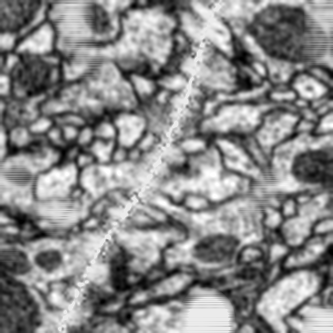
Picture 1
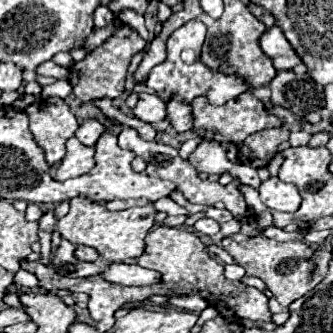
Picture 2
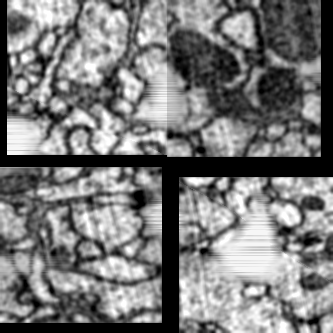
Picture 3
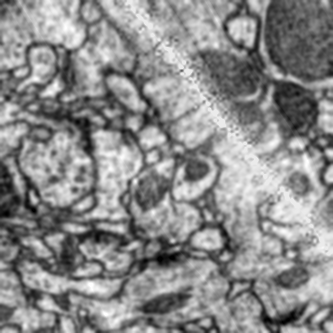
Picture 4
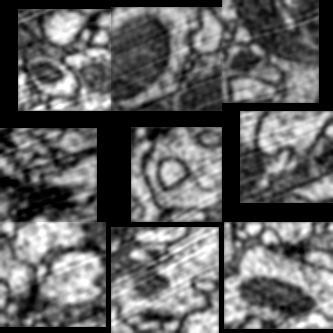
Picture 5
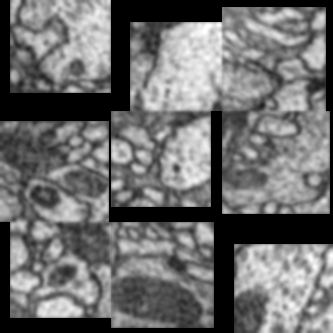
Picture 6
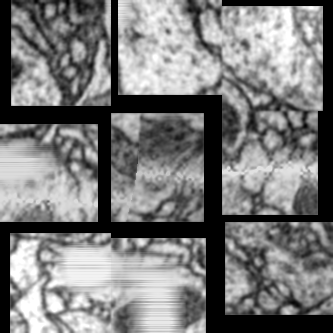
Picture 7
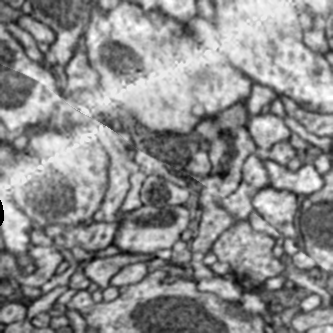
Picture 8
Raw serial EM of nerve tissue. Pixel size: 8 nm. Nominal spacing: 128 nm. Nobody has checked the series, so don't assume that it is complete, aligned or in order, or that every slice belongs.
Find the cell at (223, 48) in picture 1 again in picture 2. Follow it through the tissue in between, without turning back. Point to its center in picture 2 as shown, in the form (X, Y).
(104, 17)

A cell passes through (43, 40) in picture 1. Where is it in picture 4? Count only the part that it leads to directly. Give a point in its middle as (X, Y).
(244, 31)

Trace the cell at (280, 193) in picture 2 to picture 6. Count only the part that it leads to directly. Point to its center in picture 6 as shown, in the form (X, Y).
(60, 311)

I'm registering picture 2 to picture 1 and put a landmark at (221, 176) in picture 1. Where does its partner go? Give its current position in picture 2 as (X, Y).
(111, 169)

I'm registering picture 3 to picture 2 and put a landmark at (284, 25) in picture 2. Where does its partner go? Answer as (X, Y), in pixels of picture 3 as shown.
(266, 11)

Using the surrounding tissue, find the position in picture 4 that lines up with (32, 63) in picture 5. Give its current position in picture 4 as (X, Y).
(205, 171)

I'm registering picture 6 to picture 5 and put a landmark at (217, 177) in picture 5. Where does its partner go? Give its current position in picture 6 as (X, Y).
(91, 48)

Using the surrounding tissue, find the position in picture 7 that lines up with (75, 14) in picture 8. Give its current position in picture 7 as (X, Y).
(97, 15)

